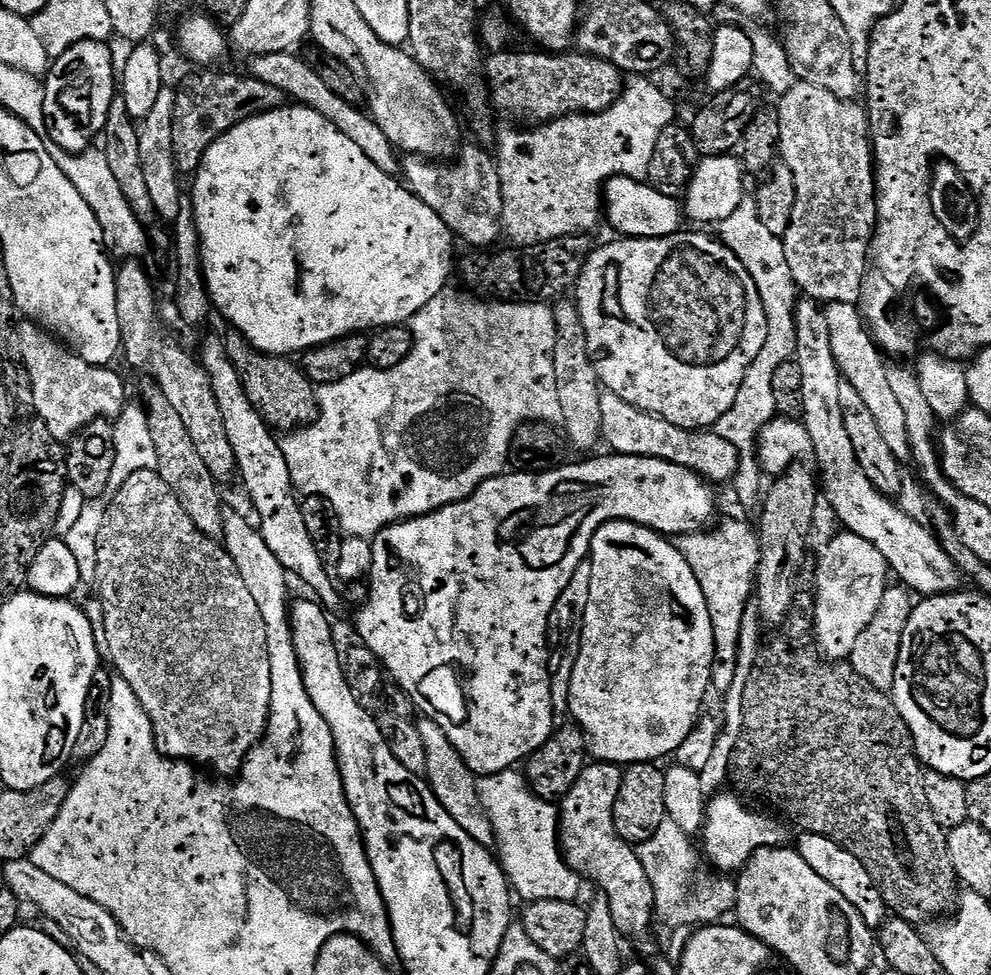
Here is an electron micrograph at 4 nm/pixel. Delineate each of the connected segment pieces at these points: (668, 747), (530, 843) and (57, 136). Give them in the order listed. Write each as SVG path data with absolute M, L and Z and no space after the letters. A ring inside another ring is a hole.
M609 520L603 522L591 538L588 559L592 564L590 592L588 604L580 615L579 653L575 657L572 676L569 680L568 714L580 726L584 734L587 750L595 761L610 766L627 766L629 764L653 763L658 758L668 755L678 749L689 736L704 694L709 693L711 687L711 668L714 660L714 636L712 622L705 598L702 596L700 584L694 576L692 564L677 551L675 545L661 533L653 532L651 528L644 528L628 520Z
M508 769L496 775L481 777L476 783L476 796L492 825L493 841L498 862L507 878L511 889L522 898L525 903L534 901L566 901L573 903L580 892L581 877L565 865L561 851L558 849L556 834L553 828L558 820L551 801L536 796L527 786L527 779L515 769Z
M79 41L76 45L70 45L61 56L55 57L47 69L42 80L42 116L44 112L44 124L48 127L47 135L52 135L51 143L64 151L64 154L79 154L89 151L92 139L96 132L103 133L107 126L107 118L110 114L111 100L118 94L116 80L112 77L112 56L108 53L109 45L98 41Z

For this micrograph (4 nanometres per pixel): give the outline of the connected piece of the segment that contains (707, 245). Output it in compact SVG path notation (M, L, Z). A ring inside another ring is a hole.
M681 230L666 237L646 237L644 239L616 238L613 244L604 244L589 252L584 261L584 268L574 285L576 292L576 312L580 315L580 324L584 327L584 336L588 339L588 348L596 355L596 376L605 385L607 391L614 393L622 402L636 408L640 412L648 412L651 416L660 416L679 428L708 430L722 416L726 416L732 408L736 392L747 374L748 368L758 358L765 342L765 314L760 298L754 290L752 280L741 275L739 280L728 268L741 273L743 266L734 253L719 239L711 240L700 232Z

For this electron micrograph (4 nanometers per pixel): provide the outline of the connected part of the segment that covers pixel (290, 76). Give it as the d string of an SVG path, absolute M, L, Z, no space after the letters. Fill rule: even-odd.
M275 52L253 56L247 64L247 75L258 78L258 82L266 82L266 86L274 86L275 89L282 90L289 101L311 108L315 115L326 118L328 123L338 129L343 136L350 138L350 142L354 142L354 146L371 164L376 164L377 167L385 170L391 169L394 152L380 127L363 111L360 113L350 101L343 100L322 77L316 76L315 70L306 61L299 60L292 52Z

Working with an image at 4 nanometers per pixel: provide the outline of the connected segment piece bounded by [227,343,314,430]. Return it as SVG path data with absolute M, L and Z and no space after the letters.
M227 345L228 357L235 364L241 388L253 407L260 413L268 428L292 430L301 423L300 420L314 408L314 388L301 375L299 367L291 359L283 356L267 356L264 352L247 350L243 352L238 345Z

